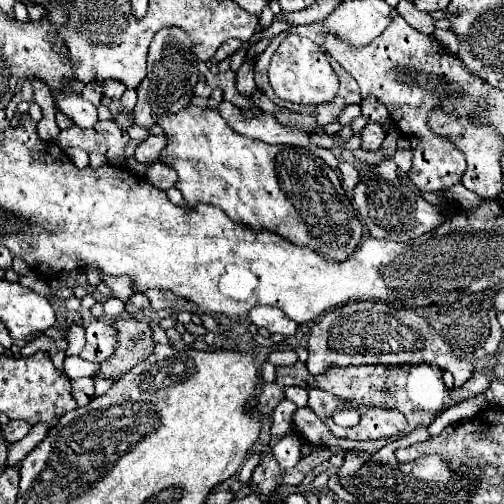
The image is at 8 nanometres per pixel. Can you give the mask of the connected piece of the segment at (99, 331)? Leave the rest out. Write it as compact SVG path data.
M80 320L80 324L86 328L86 346L80 352L80 358L88 362L104 362L108 360L114 350L118 348L116 342L116 328L112 324L106 324L102 320Z

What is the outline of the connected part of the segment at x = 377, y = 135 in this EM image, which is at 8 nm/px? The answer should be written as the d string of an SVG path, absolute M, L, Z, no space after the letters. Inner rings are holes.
M368 122L368 124L362 128L360 136L362 136L362 144L360 144L360 148L362 148L362 150L368 150L368 152L374 152L374 150L380 148L382 140L386 138L386 132L384 132L384 128L382 128L380 124Z

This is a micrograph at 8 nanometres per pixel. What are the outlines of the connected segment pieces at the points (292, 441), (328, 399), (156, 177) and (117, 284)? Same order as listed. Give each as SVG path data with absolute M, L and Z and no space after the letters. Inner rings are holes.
M286 434L284 438L276 440L272 446L272 454L278 460L280 468L294 468L300 460L300 440L296 434Z
M313 388L308 391L307 406L313 410L321 420L322 418L333 416L341 404L343 404L341 400L336 400L336 396L324 390Z
M154 162L150 166L150 170L146 172L146 178L148 178L148 182L152 182L160 190L172 188L176 184L176 180L178 180L176 172L168 164L162 164L162 162Z
M102 276L102 282L112 290L114 298L120 298L122 302L128 302L130 296L136 294L134 286L132 286L132 280L128 276Z

